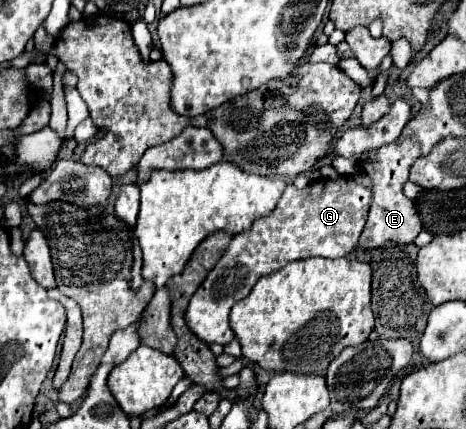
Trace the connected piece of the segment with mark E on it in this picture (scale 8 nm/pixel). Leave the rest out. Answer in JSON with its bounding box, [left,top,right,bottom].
[359,143,421,247]

